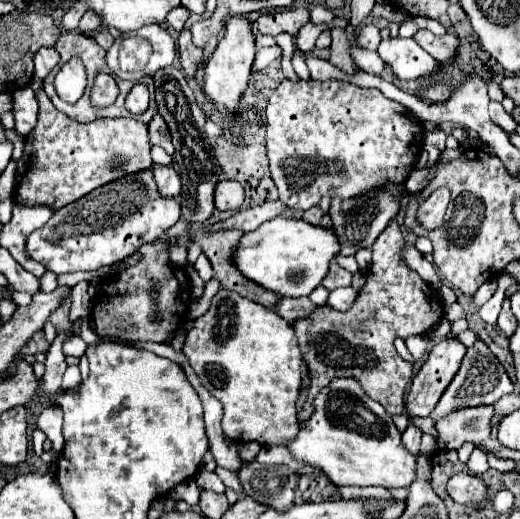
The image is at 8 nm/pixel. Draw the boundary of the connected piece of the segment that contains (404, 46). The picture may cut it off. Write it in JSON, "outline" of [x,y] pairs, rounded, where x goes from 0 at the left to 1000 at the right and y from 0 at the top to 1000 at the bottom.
{"outline":[[[750,73],[727,89],[727,108],[754,127],[765,154],[804,154],[838,146],[850,123],[815,100],[792,73]]]}

